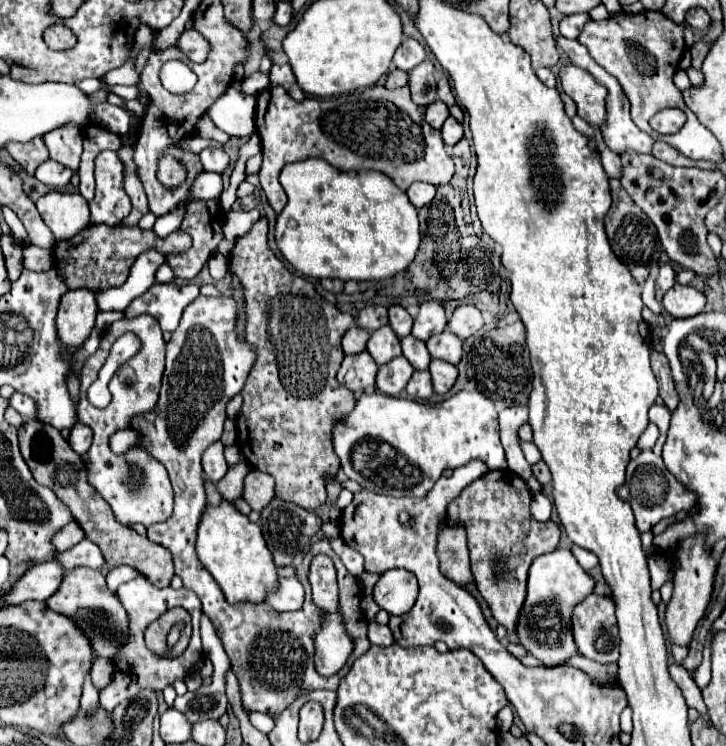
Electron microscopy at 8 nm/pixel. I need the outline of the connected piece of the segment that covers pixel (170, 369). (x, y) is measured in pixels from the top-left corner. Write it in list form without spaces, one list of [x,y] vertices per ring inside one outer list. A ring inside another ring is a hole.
[[[200,295],[194,299],[194,303],[190,303],[180,319],[178,329],[172,333],[172,339],[166,345],[166,371],[164,371],[164,379],[162,379],[162,391],[160,391],[160,401],[154,409],[154,413],[146,413],[142,417],[134,417],[134,421],[130,423],[132,429],[142,431],[144,435],[144,449],[150,451],[152,457],[156,457],[158,461],[162,461],[170,473],[170,481],[176,493],[176,503],[174,503],[174,513],[168,521],[164,523],[156,523],[148,527],[148,539],[160,545],[166,545],[166,549],[172,553],[174,557],[174,567],[176,567],[176,575],[184,581],[186,589],[192,589],[200,601],[202,601],[202,609],[206,613],[206,617],[212,621],[218,637],[222,639],[224,651],[230,659],[230,667],[240,683],[240,695],[242,695],[242,707],[244,711],[252,713],[252,711],[260,711],[266,713],[270,717],[276,717],[278,713],[282,713],[298,695],[314,691],[314,689],[330,689],[336,691],[338,689],[338,681],[344,677],[344,673],[348,669],[340,669],[336,675],[324,677],[316,671],[314,667],[314,635],[316,631],[322,627],[322,617],[324,613],[314,605],[312,601],[312,587],[308,581],[308,573],[310,573],[310,563],[314,555],[324,553],[334,561],[336,567],[336,575],[338,575],[338,589],[340,589],[340,609],[344,615],[348,615],[348,635],[354,639],[354,651],[348,659],[354,661],[356,657],[360,657],[366,647],[370,647],[370,641],[366,637],[366,625],[368,619],[364,619],[362,609],[360,609],[360,583],[354,575],[350,575],[346,571],[346,567],[342,565],[340,557],[330,549],[330,543],[326,539],[318,541],[311,545],[310,550],[305,554],[302,565],[298,567],[298,579],[302,583],[305,590],[305,601],[302,609],[292,611],[292,613],[278,613],[274,609],[270,609],[268,603],[262,605],[230,605],[218,583],[214,581],[214,577],[202,567],[202,563],[198,561],[196,555],[196,531],[202,519],[202,513],[206,509],[206,495],[204,495],[204,485],[202,485],[202,467],[200,467],[200,457],[204,453],[204,449],[212,443],[216,443],[222,435],[222,425],[226,419],[226,401],[232,399],[236,393],[242,391],[242,385],[254,365],[254,349],[250,349],[250,345],[246,345],[246,341],[238,339],[234,333],[234,323],[236,323],[236,307],[232,297],[206,297]]]

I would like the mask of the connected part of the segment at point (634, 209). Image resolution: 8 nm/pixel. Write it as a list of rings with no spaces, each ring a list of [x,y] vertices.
[[[610,179],[610,191],[612,191],[612,207],[610,207],[610,213],[604,219],[610,247],[612,247],[614,255],[628,267],[628,271],[632,273],[632,277],[638,283],[644,283],[646,277],[656,267],[656,263],[660,261],[662,243],[658,239],[656,227],[652,225],[652,221],[648,219],[648,215],[624,191],[624,187],[620,185],[620,179]]]

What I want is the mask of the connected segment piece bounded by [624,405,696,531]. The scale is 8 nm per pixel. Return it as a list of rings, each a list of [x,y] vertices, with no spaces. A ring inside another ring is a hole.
[[[652,405],[650,407],[650,421],[660,429],[660,437],[656,441],[656,445],[652,449],[644,449],[640,451],[640,455],[636,459],[632,459],[628,463],[626,469],[626,501],[630,503],[634,517],[636,517],[636,527],[640,531],[650,531],[660,519],[664,517],[672,517],[678,511],[686,511],[690,513],[690,509],[696,505],[696,493],[692,493],[690,489],[686,489],[682,483],[678,483],[678,479],[666,469],[660,449],[664,445],[666,439],[666,431],[668,431],[668,423],[670,423],[670,411],[666,407],[660,405]]]

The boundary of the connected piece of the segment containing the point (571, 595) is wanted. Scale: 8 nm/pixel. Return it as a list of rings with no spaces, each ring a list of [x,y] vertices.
[[[554,549],[552,553],[540,555],[534,559],[530,567],[530,577],[528,577],[528,597],[522,607],[522,619],[518,621],[518,641],[528,649],[530,655],[538,657],[544,661],[548,667],[566,661],[570,655],[576,655],[578,651],[574,649],[574,639],[570,637],[570,609],[582,601],[586,595],[590,595],[594,589],[594,579],[578,565],[576,557],[572,555],[570,549]]]

